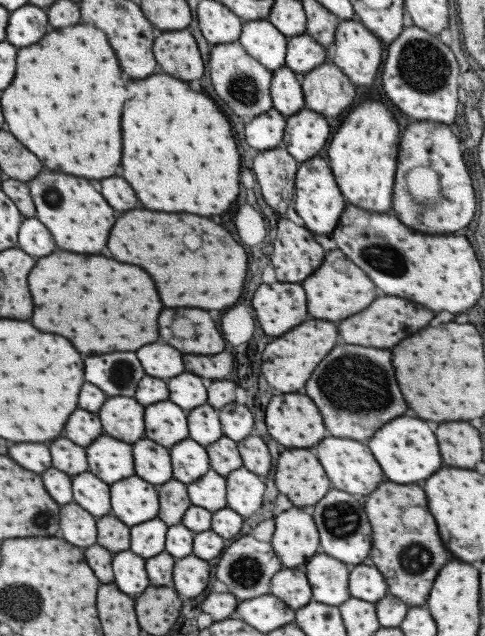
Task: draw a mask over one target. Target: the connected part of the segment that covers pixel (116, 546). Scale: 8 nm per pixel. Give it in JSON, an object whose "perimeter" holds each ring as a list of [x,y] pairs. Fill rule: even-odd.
{"perimeter":[[[111,513],[96,517],[96,544],[112,554],[129,549],[129,528]]]}

